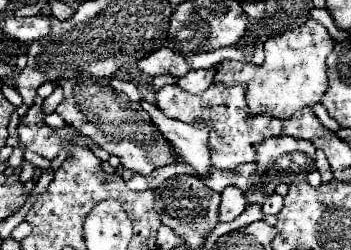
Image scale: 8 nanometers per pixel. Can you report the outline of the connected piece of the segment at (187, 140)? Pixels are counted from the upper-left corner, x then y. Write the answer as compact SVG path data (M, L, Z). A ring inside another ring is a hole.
M142 100L142 108L150 114L150 120L158 132L168 140L174 154L196 168L200 178L206 178L210 170L210 152L208 152L208 132L178 120L166 118L154 104Z

